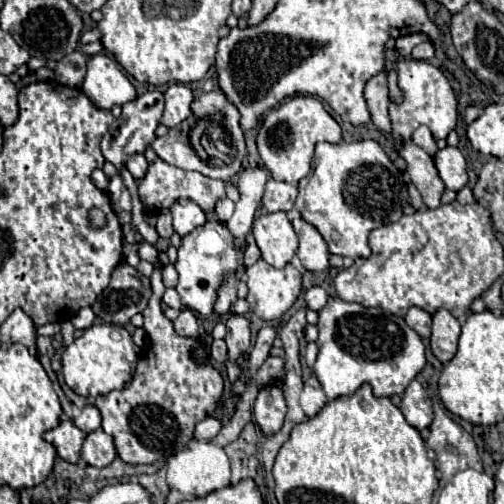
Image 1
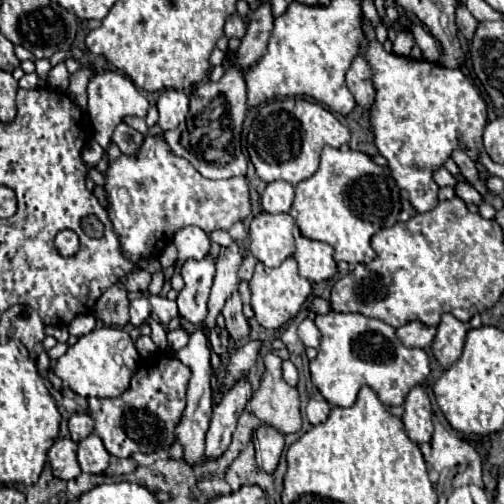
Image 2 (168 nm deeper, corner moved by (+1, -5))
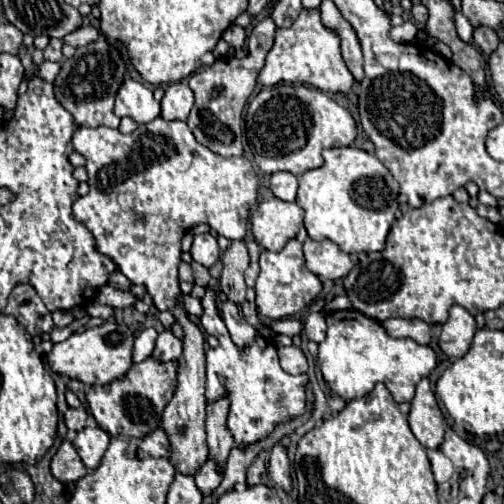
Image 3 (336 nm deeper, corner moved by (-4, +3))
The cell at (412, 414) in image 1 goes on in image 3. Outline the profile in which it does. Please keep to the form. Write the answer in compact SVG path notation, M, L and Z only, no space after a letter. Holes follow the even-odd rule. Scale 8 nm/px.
M423 378L417 384L417 394L411 402L411 412L409 412L409 426L415 438L425 448L435 450L441 446L445 434L445 420L435 400L435 394L431 390L429 378Z

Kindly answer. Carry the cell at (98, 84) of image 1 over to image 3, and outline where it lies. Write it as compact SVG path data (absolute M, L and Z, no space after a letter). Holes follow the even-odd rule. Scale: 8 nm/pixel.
M125 80L123 88L117 92L115 100L115 114L119 118L129 116L137 124L147 124L159 116L161 108L159 102L153 98L153 90L143 86L141 82L135 80Z

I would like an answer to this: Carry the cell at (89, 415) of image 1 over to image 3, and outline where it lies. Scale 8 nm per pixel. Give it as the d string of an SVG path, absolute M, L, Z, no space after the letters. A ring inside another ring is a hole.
M69 408L65 412L65 424L67 424L67 428L71 428L71 430L83 430L85 422L87 422L87 412L75 410L75 408Z

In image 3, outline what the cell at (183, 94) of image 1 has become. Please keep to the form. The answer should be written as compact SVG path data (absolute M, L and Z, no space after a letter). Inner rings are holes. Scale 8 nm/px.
M187 82L169 84L165 96L161 100L161 118L165 120L187 120L189 110L193 106L193 92Z

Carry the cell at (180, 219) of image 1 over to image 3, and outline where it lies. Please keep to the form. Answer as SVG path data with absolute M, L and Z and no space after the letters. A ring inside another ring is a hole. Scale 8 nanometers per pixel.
M211 234L195 236L193 246L191 246L191 256L195 262L199 262L205 268L211 268L219 260L219 254L221 254L219 244Z

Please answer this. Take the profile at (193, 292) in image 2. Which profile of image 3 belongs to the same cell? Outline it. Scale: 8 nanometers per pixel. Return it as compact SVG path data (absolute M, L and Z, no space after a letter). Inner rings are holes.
M207 288L203 304L203 316L201 326L207 334L215 336L219 340L219 348L207 352L207 390L205 398L207 402L221 400L223 396L229 398L229 414L227 414L227 428L233 434L235 446L245 450L251 444L265 440L277 424L285 424L301 414L305 414L305 386L307 386L307 374L291 376L279 366L277 350L271 340L265 340L257 336L251 346L239 348L233 344L221 316L215 304L215 294L211 288Z

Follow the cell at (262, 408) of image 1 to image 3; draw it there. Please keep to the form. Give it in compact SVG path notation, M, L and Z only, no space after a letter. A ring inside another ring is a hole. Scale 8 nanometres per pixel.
M275 444L271 450L271 460L269 460L269 474L275 480L277 486L281 486L287 494L291 492L291 466L287 452L281 444Z

